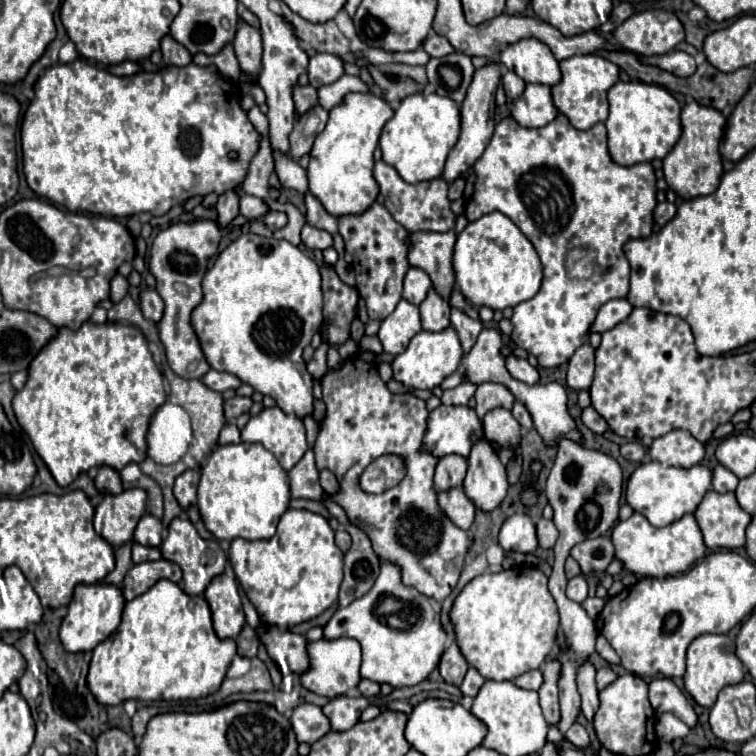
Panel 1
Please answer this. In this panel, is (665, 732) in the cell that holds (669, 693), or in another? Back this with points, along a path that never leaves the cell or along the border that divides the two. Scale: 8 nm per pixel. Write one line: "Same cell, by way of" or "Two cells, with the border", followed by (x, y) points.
Two cells, with the border (657, 714), (666, 712), (674, 714), (691, 729)

